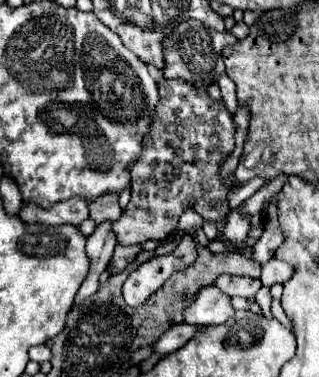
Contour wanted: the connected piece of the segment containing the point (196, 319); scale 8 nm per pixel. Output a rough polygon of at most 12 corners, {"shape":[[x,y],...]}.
{"shape":[[214,284],[184,308],[192,326],[222,324],[234,314]]}

